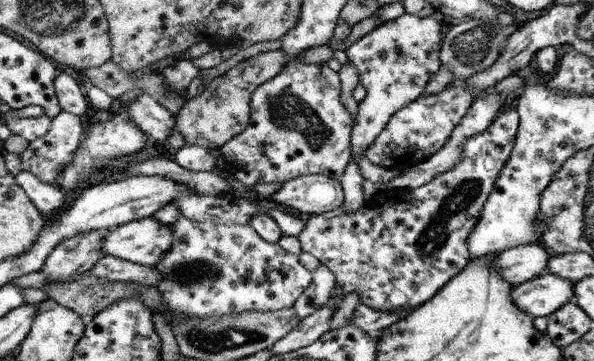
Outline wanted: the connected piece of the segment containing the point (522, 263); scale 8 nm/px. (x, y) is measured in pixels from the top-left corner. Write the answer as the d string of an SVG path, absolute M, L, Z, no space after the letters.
M539 242L503 251L494 259L494 269L512 286L522 285L546 273L551 252Z

